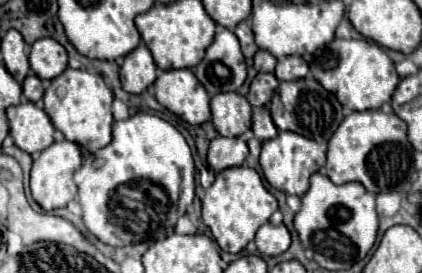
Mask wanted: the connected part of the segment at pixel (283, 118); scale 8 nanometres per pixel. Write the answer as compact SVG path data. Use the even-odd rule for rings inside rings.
M307 75L299 81L279 83L279 93L271 99L271 117L281 131L293 131L317 141L319 145L325 145L343 121L343 109L333 93L325 91L315 77Z

